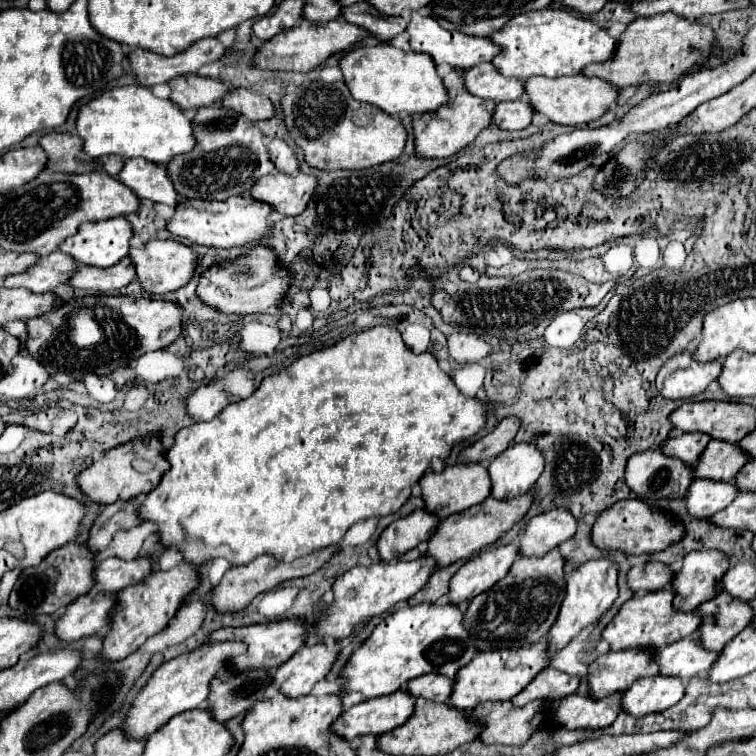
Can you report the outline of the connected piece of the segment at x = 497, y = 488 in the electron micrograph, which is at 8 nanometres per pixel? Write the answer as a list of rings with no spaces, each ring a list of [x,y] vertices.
[[[513,443],[489,465],[493,481],[491,495],[495,499],[527,493],[539,479],[545,467],[543,451],[533,443]]]

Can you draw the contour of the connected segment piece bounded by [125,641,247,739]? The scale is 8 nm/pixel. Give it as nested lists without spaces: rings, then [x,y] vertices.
[[[223,641],[223,643],[205,643],[189,653],[183,653],[167,663],[163,663],[149,683],[143,687],[139,697],[135,699],[133,707],[129,709],[129,715],[125,719],[125,729],[129,737],[143,739],[157,729],[161,729],[171,717],[191,711],[197,707],[203,707],[209,697],[209,683],[221,671],[229,661],[233,661],[237,655],[243,655],[247,651],[245,643],[235,643],[235,641]]]

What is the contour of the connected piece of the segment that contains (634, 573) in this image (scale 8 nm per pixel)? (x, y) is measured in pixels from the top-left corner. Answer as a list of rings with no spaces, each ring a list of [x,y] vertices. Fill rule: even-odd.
[[[647,561],[631,567],[627,581],[633,591],[657,591],[673,583],[675,571],[661,561]]]

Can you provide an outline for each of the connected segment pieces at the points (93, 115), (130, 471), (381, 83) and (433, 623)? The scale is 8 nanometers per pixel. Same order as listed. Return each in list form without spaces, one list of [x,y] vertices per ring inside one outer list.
[[[141,85],[113,87],[83,103],[77,113],[77,135],[83,139],[83,151],[89,157],[115,153],[123,159],[143,157],[157,165],[165,165],[171,157],[195,147],[195,139],[191,137],[191,119],[175,103],[155,97]]]
[[[145,435],[127,441],[111,449],[103,459],[93,461],[93,465],[79,475],[79,487],[89,499],[97,501],[99,505],[109,505],[119,499],[127,501],[131,497],[137,497],[139,493],[143,495],[151,493],[159,485],[167,469],[169,461],[165,459],[165,447],[161,443],[161,435]]]
[[[387,43],[375,47],[355,47],[339,59],[339,67],[353,99],[371,103],[387,115],[397,115],[401,111],[419,115],[425,111],[435,111],[443,101],[447,101],[447,93],[435,71],[435,63],[427,57],[427,53],[407,51],[403,55],[403,49],[395,49]]]
[[[419,603],[391,613],[375,627],[371,637],[353,651],[343,669],[343,677],[347,681],[341,695],[359,691],[371,699],[395,693],[419,675],[443,673],[447,677],[455,677],[455,673],[477,655],[477,645],[465,629],[463,617],[465,611],[461,611],[455,603]]]

